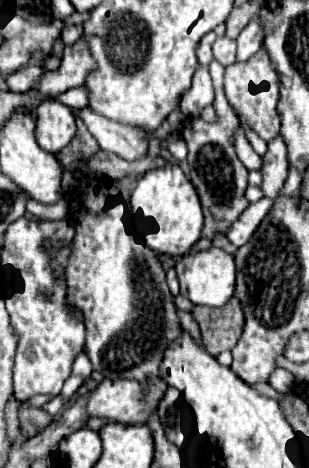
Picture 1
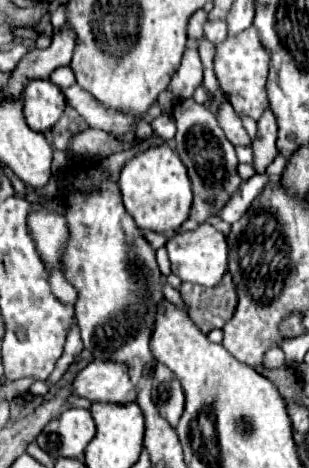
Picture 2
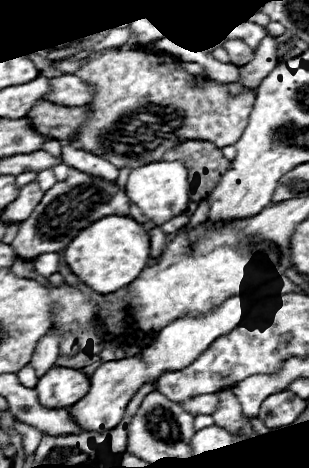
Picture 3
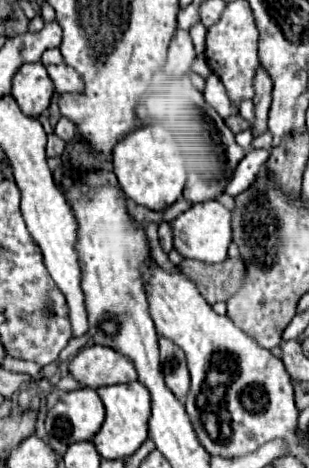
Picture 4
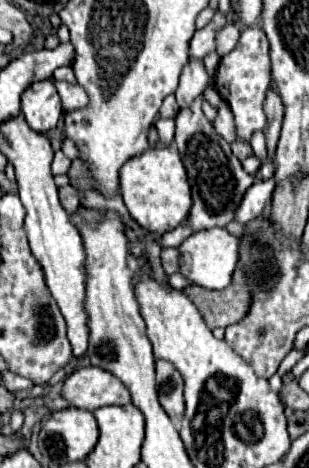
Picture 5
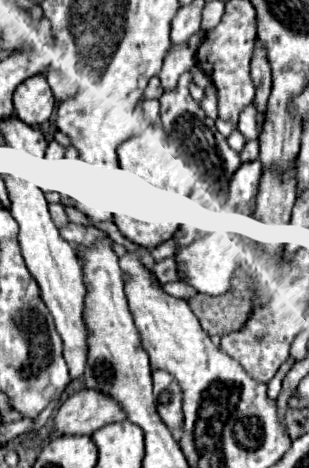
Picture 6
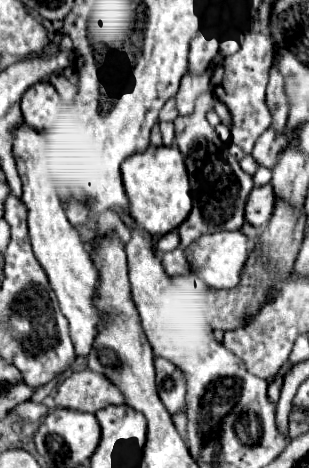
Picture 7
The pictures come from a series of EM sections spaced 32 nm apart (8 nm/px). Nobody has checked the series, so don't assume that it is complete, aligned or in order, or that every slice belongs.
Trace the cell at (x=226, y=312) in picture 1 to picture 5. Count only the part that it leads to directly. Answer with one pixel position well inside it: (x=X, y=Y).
(x=219, y=309)

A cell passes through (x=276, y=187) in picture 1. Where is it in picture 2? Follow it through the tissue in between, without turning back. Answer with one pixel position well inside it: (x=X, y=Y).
(x=265, y=146)

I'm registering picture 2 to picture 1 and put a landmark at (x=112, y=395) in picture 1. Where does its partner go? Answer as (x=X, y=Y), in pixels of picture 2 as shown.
(x=103, y=374)

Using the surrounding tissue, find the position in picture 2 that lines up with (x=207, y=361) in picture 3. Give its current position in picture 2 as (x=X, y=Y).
(x=24, y=252)

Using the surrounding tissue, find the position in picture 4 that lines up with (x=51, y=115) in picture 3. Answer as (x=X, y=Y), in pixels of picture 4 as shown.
(x=299, y=146)

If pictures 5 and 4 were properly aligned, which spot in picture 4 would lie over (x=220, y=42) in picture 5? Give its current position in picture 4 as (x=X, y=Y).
(x=207, y=16)

